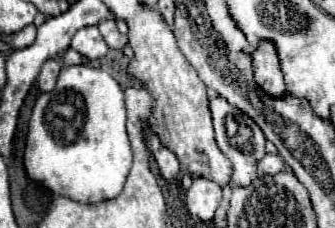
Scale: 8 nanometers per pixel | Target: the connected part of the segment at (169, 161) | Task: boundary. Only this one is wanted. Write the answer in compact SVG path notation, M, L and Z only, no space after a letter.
M155 134L149 136L147 144L149 144L149 150L153 152L153 156L155 156L157 164L159 164L161 176L163 176L167 182L173 182L173 180L177 178L177 172L179 172L179 160L177 160L177 156L175 156L171 150L167 150L167 148L159 142L159 138L157 138Z

